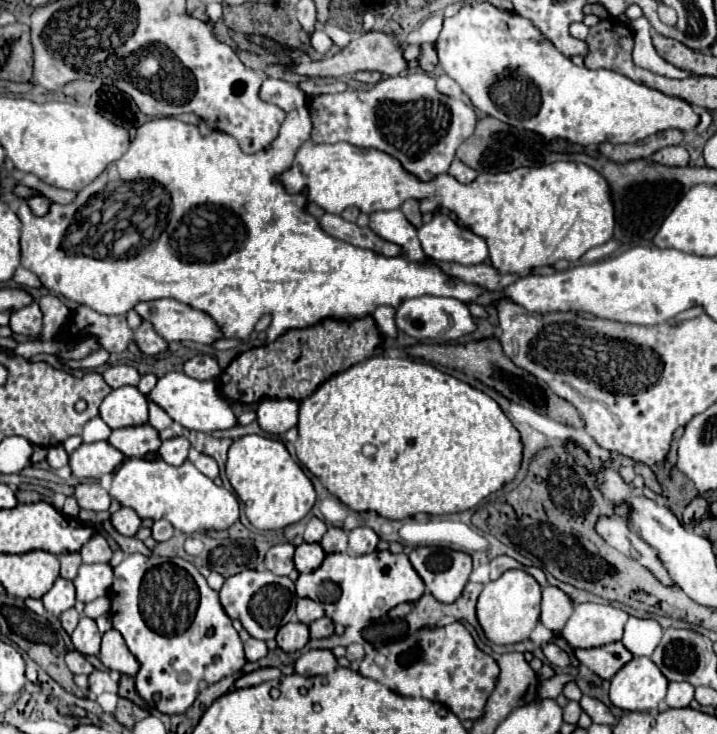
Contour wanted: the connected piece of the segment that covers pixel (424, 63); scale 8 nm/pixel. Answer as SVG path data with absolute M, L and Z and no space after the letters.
M423 43L423 53L421 53L421 69L423 71L433 71L435 65L437 65L437 53L435 53L435 47L431 43Z

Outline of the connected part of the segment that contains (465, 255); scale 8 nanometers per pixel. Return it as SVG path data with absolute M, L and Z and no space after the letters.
M435 215L417 233L425 255L435 261L477 265L489 257L485 239L459 227L449 215Z

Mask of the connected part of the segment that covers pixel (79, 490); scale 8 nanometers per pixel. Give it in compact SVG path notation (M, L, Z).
M97 481L77 485L75 499L81 509L89 509L89 511L107 511L111 505L111 495Z

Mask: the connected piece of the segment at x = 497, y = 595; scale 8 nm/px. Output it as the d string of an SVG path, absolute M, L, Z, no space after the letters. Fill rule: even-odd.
M521 569L505 571L499 579L489 581L479 595L477 601L477 619L493 643L509 645L529 639L531 631L539 623L539 603L541 603L541 587L539 583Z

